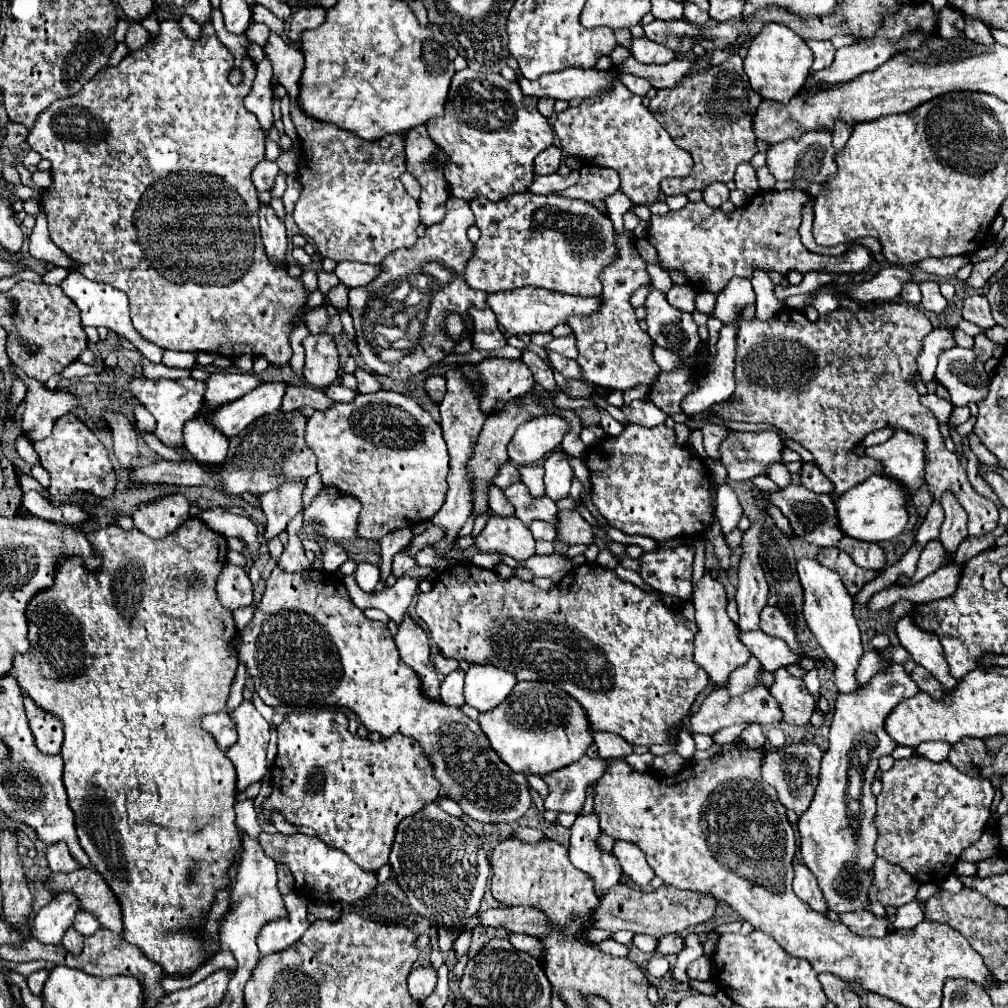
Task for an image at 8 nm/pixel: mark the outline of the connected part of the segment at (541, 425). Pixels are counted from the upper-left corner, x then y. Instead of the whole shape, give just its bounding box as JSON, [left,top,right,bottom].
[507,415,570,466]

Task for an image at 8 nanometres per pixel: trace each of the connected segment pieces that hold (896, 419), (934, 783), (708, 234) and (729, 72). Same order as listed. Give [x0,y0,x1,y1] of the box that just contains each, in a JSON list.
[[712,303,998,537],[876,755,994,885],[648,191,872,295],[650,55,762,195]]

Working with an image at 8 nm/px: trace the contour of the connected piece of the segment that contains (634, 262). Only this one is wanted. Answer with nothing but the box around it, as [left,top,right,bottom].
[567,233,660,389]

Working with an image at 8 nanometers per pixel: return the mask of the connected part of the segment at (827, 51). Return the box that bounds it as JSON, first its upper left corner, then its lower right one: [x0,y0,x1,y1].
[808,39,834,73]

